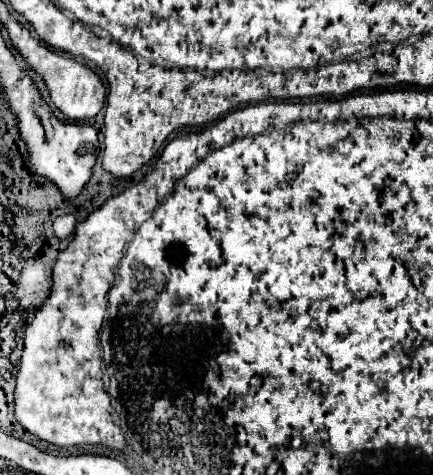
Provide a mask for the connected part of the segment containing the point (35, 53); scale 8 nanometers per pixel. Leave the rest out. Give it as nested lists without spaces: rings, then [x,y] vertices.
[[[23,28],[21,36],[16,38],[16,48],[32,64],[32,68],[44,78],[44,82],[48,86],[48,92],[50,92],[50,100],[54,102],[54,106],[58,110],[62,110],[64,116],[68,116],[70,120],[86,122],[102,110],[104,100],[106,100],[106,88],[104,88],[100,76],[94,70],[90,70],[86,64],[82,64],[74,58],[52,54],[42,42],[32,38],[26,28]]]

